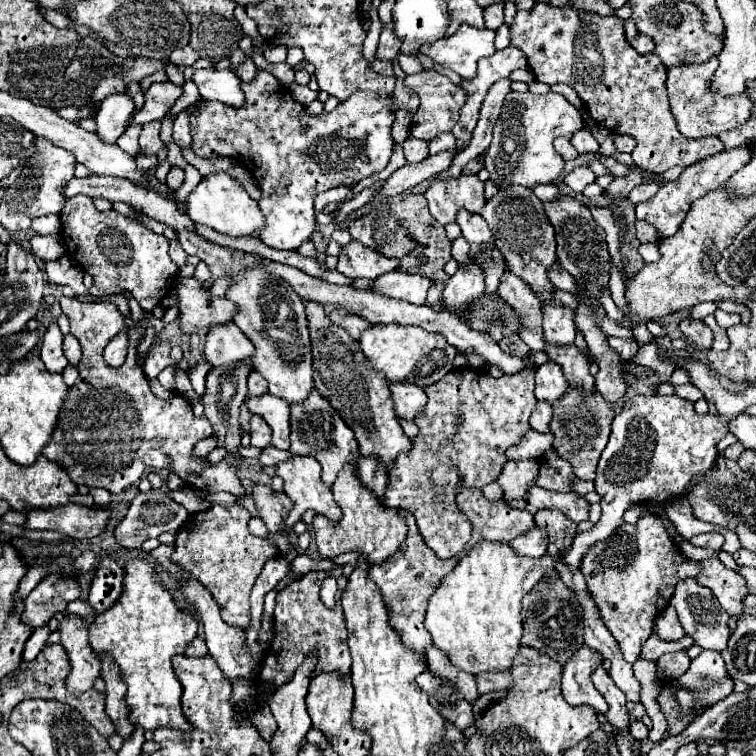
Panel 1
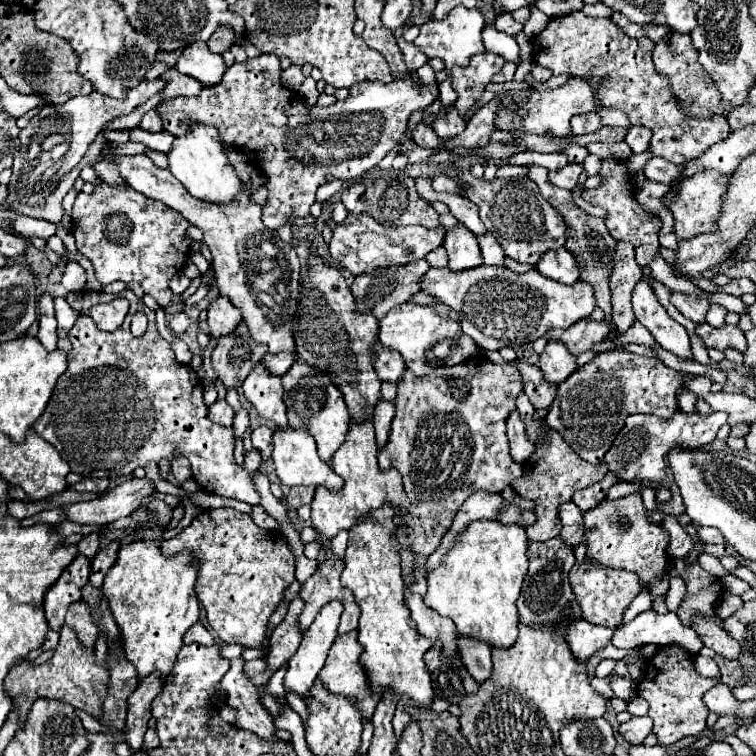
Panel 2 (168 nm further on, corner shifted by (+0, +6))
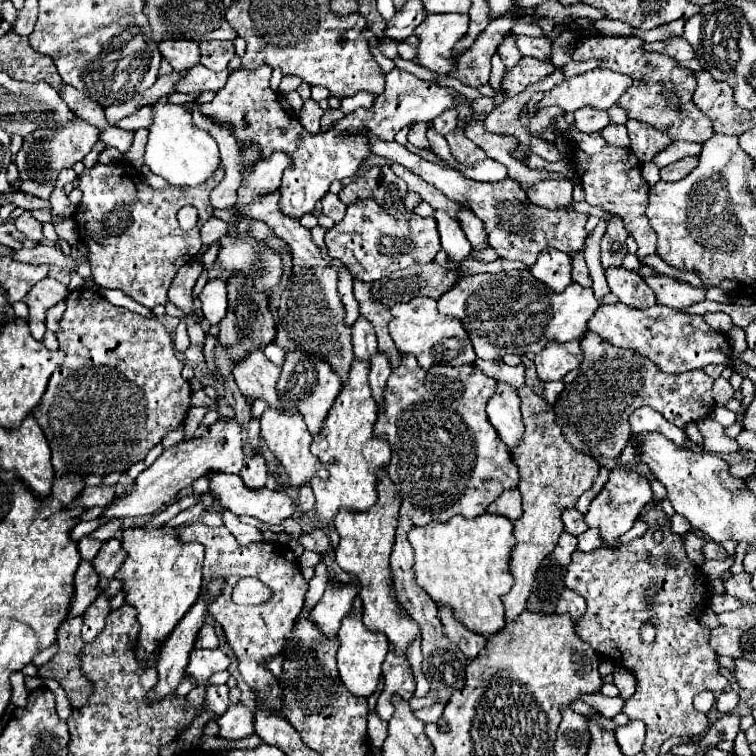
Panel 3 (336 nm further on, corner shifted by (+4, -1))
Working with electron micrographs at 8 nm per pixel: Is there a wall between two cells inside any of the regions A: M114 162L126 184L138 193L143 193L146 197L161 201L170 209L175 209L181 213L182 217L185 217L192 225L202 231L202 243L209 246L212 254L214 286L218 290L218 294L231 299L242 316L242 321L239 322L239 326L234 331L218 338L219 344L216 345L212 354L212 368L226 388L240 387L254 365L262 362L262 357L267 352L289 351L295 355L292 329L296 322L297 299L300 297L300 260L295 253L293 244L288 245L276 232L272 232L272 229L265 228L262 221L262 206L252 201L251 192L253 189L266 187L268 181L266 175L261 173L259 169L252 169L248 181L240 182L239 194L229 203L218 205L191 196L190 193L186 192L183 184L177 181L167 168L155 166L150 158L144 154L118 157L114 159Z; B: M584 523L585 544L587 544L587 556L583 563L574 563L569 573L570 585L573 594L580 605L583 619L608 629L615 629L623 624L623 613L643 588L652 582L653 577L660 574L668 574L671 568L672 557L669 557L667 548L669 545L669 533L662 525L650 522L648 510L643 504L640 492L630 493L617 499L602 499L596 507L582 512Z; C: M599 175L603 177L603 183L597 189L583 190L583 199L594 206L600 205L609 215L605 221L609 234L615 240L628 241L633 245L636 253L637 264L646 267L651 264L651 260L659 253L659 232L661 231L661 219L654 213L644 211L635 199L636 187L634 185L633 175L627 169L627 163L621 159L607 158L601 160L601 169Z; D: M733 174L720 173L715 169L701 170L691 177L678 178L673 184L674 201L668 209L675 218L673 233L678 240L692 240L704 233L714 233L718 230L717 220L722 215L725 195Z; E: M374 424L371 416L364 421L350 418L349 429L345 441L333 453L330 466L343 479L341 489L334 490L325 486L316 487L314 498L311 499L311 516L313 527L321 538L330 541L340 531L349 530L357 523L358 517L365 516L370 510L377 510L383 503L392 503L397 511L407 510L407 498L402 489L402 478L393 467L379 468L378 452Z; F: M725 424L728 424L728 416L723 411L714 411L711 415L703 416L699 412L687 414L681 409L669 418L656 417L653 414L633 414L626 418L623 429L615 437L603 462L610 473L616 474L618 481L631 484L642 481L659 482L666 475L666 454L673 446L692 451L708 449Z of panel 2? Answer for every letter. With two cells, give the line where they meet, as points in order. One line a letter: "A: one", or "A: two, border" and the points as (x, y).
A: two, border (242, 320), (245, 321), (251, 335), (256, 340), (262, 342), (268, 351)
B: two, border (587, 556), (598, 563), (634, 572), (644, 586)
C: one
D: one
E: one
F: one

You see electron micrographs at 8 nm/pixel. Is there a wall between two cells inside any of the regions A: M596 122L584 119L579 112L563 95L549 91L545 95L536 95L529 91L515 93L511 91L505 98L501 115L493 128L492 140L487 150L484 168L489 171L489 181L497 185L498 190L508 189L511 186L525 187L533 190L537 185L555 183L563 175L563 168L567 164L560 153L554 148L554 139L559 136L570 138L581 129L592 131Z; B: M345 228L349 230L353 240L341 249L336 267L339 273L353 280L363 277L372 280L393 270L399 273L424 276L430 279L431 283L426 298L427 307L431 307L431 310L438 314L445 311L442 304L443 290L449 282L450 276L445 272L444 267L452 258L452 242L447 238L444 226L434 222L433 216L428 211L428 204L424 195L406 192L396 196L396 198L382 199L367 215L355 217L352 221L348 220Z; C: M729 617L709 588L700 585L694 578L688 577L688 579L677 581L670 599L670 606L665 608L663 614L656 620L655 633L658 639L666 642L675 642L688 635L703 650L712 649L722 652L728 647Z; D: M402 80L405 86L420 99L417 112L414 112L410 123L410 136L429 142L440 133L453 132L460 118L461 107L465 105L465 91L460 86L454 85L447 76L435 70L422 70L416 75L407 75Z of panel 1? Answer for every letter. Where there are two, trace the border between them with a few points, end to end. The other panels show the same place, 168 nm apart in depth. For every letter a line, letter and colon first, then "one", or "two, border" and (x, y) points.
A: one
B: two, border (353, 240), (358, 240), (384, 256), (395, 258), (398, 261), (395, 269)
C: two, border (670, 606), (676, 612), (678, 621), (686, 634)
D: one

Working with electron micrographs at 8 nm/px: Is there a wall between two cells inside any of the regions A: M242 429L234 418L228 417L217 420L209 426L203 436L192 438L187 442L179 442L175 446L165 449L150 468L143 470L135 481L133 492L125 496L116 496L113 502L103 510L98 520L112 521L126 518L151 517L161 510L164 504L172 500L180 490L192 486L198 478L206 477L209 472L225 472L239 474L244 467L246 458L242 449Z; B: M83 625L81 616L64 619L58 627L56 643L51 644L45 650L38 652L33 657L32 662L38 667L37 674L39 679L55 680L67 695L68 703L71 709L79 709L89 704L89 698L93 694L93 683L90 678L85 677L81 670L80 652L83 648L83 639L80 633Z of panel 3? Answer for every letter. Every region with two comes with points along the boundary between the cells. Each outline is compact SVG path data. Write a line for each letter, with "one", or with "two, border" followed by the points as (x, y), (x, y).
A: one
B: two, border (56, 643), (57, 650), (55, 653), (43, 665), (38, 667)

